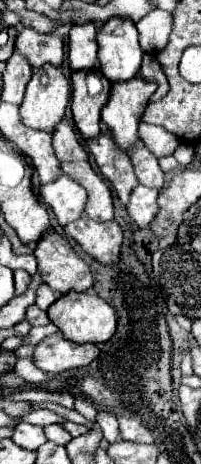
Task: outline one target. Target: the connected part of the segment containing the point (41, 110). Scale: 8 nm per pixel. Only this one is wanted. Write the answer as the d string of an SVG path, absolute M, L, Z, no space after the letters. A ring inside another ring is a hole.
M47 63L33 71L21 103L21 119L27 127L53 133L53 127L65 115L69 99L71 87L61 67Z

